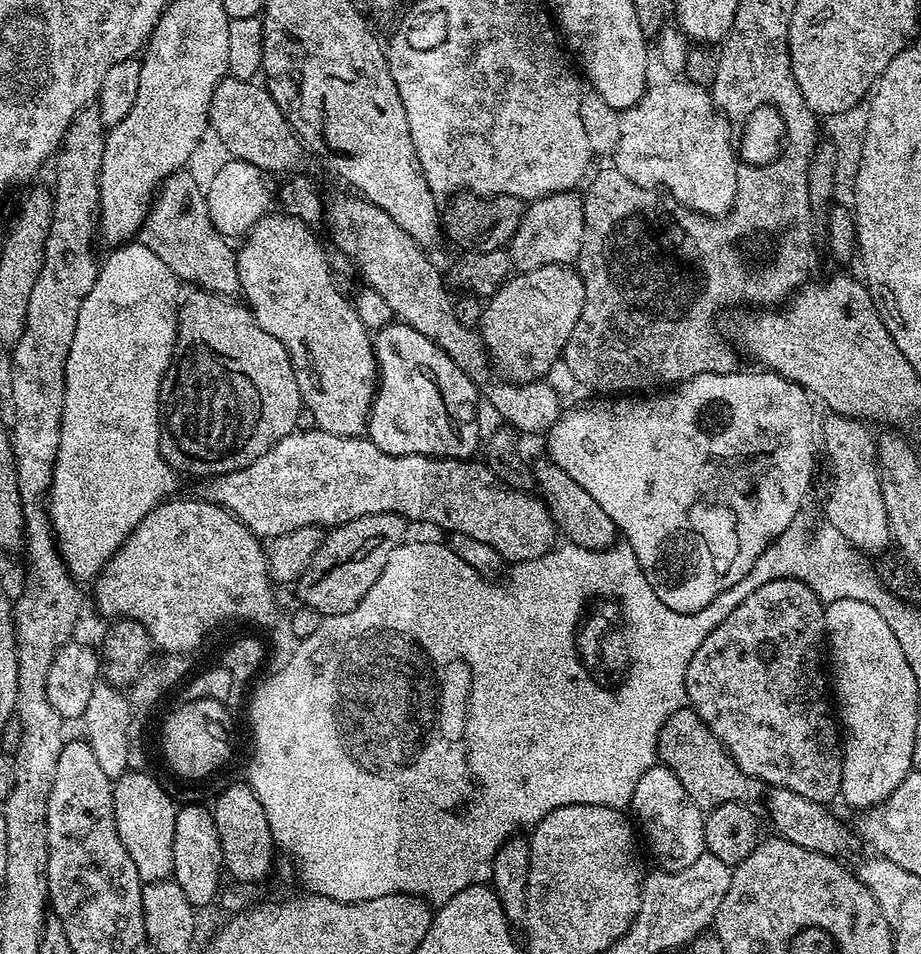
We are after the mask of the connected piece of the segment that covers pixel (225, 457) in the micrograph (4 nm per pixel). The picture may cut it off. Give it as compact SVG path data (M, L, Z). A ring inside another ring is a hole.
M192 290L183 297L180 312L176 315L176 345L172 351L172 361L162 378L160 387L160 402L162 405L162 419L160 421L160 452L166 458L166 462L177 473L189 472L192 476L225 476L228 472L237 472L250 462L262 458L266 450L273 448L279 440L286 438L290 433L297 431L302 416L302 405L300 403L300 391L298 390L298 378L294 378L294 366L290 362L290 354L274 334L266 334L262 326L252 317L251 312L239 299L220 296L217 292L206 292L203 290Z

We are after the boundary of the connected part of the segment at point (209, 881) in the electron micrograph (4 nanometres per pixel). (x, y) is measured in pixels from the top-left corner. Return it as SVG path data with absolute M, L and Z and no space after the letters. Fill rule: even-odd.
M183 804L176 809L174 818L174 866L172 876L178 886L182 886L182 894L193 908L203 910L216 896L220 888L220 876L224 859L222 846L218 842L218 826L214 826L214 814L211 807L204 804Z

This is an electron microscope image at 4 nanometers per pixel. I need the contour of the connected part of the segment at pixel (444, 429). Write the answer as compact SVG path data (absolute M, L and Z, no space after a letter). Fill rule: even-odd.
M393 322L379 329L375 333L372 348L376 351L378 383L376 385L376 396L372 399L372 409L368 415L367 439L372 440L374 446L378 446L378 450L386 450L386 454L394 454L395 456L440 456L442 458L450 458L451 460L473 459L477 455L476 447L479 444L481 447L482 444L482 436L480 440L480 424L476 421L476 396L478 400L477 384L433 340L426 338L426 334L418 334L418 330L414 330L408 324Z

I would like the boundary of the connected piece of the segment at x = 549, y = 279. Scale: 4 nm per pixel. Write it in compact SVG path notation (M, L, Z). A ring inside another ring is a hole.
M566 264L538 266L517 271L515 274L509 275L491 293L493 296L486 300L480 316L478 331L480 337L484 339L489 361L499 375L500 372L504 375L501 377L512 382L536 382L547 377L550 366L554 366L554 362L563 357L566 342L570 338L570 334L574 334L574 326L582 314L585 286L579 271Z

